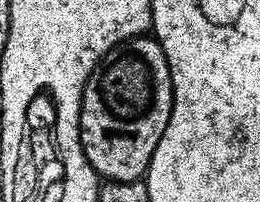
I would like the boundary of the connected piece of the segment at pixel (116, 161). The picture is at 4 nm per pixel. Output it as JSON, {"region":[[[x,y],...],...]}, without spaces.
{"region":[[[136,36],[113,47],[83,85],[79,113],[81,148],[100,179],[140,181],[147,173],[161,132],[165,132],[165,124],[169,124],[172,108],[169,64],[158,40]]]}

